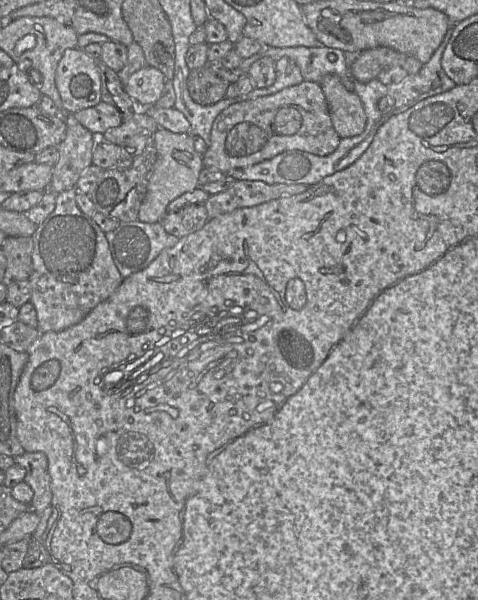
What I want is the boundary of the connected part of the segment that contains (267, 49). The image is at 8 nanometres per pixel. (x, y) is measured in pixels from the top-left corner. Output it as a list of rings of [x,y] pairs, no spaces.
[[[264,46],[263,49],[256,53],[255,55],[243,59],[239,65],[239,69],[243,72],[248,72],[250,66],[263,57],[270,57],[274,61],[275,59],[280,59],[282,57],[288,57],[292,59],[296,66],[299,67],[300,72],[302,74],[304,81],[310,81],[315,83],[320,83],[321,79],[326,74],[335,74],[338,76],[345,86],[345,88],[349,91],[354,91],[354,85],[352,80],[348,77],[350,75],[348,67],[345,61],[345,53],[344,51],[337,48],[329,48],[329,47],[305,47],[305,46],[297,46],[297,47],[285,47],[285,48],[276,48],[270,46]]]

